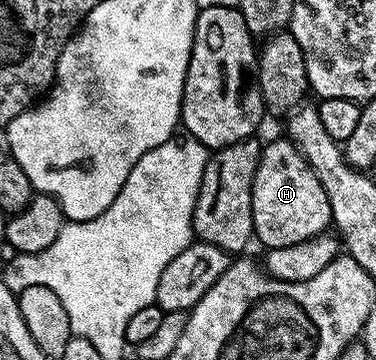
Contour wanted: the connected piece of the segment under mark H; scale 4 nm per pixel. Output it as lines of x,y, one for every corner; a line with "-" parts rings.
287,138
265,143
260,150
260,161
252,187
252,230
255,239
261,240
265,249
294,246
296,242
306,242
310,238
327,233
331,224
332,211
326,198
326,190
322,190
322,182
318,182
304,155

